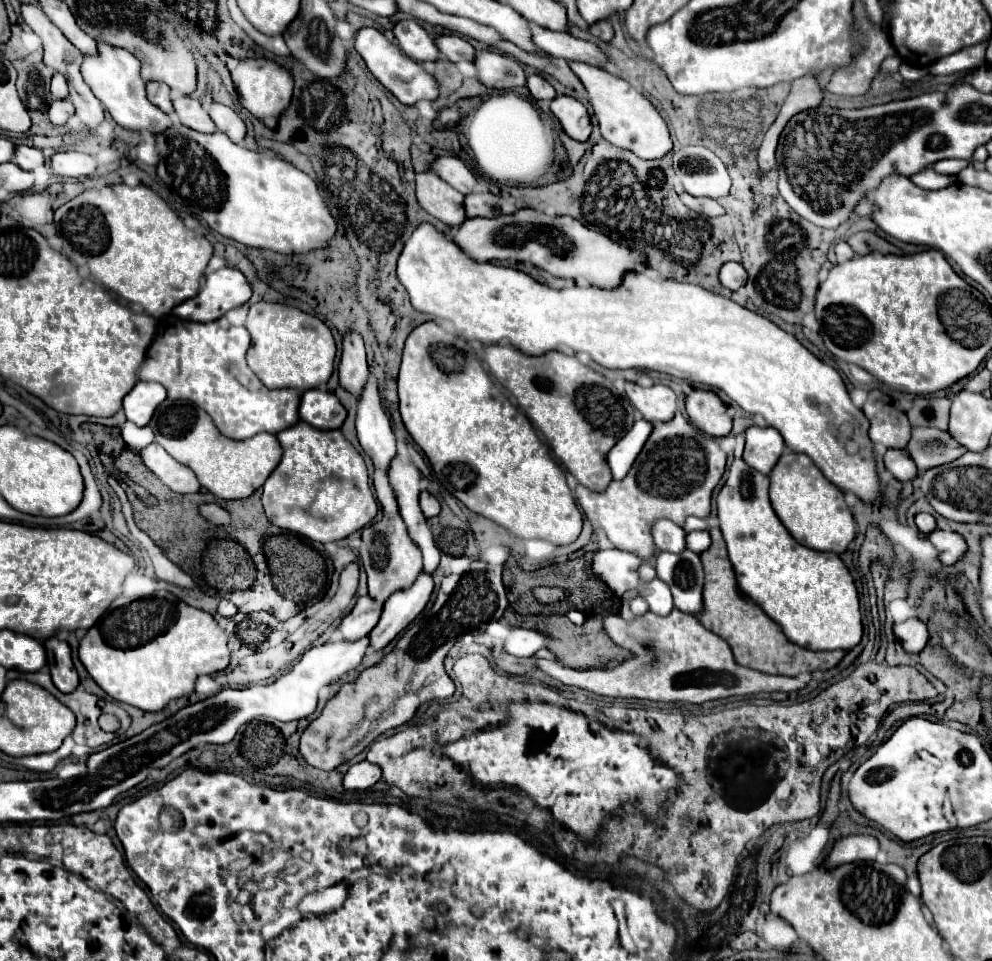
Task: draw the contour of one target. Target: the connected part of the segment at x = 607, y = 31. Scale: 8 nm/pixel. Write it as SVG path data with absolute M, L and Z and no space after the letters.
M600 20L600 22L590 24L590 26L588 26L588 32L590 32L592 36L604 40L604 42L612 40L612 36L614 36L614 32L612 32L612 24L610 24L608 20Z

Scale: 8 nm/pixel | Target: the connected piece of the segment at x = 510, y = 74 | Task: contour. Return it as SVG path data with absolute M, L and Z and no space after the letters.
M484 50L476 56L474 66L478 70L478 78L488 88L496 90L516 90L526 84L526 74L522 66L504 54Z

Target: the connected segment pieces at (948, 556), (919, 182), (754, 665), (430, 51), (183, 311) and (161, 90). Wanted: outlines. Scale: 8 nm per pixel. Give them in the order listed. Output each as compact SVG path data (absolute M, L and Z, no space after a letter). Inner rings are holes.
M934 530L926 536L932 546L938 550L938 560L944 566L952 566L964 552L966 552L966 542L962 540L962 536L958 536L956 532L944 532L944 530Z
M932 166L930 168L924 168L922 172L916 172L916 176L910 178L916 186L924 188L924 190L942 190L942 188L948 188L950 184L956 182L956 176L944 176L944 174L938 174Z
M712 528L710 536L712 536L710 548L700 554L700 560L702 560L702 566L704 566L704 574L706 574L704 592L702 592L704 610L694 618L704 628L708 628L710 632L718 634L720 638L724 638L730 644L730 648L734 652L734 660L740 666L748 666L748 668L758 670L758 672L780 674L780 676L798 676L802 672L834 668L846 652L842 652L842 650L810 652L806 648L798 650L796 644L790 644L782 636L782 630L778 628L778 624L774 624L756 604L752 606L752 600L748 600L748 598L744 598L740 594L720 530ZM798 666L800 666L800 670L798 670Z
M402 20L396 22L394 28L394 38L400 46L400 50L410 56L416 62L428 62L438 58L438 48L434 40L428 36L428 32L416 22L416 20Z
M220 268L206 276L202 290L194 298L178 304L170 314L180 320L212 322L222 318L228 310L248 302L250 296L250 284L240 270Z
M148 82L146 84L146 94L148 94L148 100L158 106L162 112L166 114L172 114L172 102L170 102L170 88L162 82ZM168 106L168 108L166 108ZM170 110L170 112L168 112Z

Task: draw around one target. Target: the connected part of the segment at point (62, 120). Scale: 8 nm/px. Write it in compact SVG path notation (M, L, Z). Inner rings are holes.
M54 100L50 104L50 110L48 110L48 118L54 126L64 126L68 122L68 118L74 114L74 106L70 100Z

